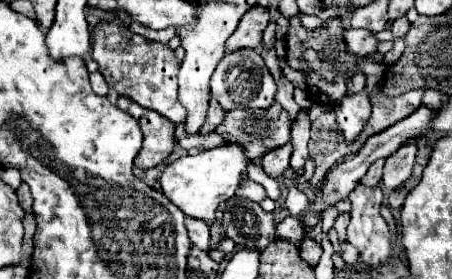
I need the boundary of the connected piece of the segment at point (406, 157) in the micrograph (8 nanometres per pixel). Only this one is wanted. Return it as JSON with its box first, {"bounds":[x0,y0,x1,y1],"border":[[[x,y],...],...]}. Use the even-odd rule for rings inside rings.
{"bounds":[383,134,423,190],"border":[[[419,134],[417,138],[405,142],[393,156],[389,156],[385,160],[385,168],[383,168],[383,184],[391,190],[399,188],[409,176],[411,176],[411,168],[415,164],[415,154],[419,148],[419,140],[423,138],[423,134]]]}

